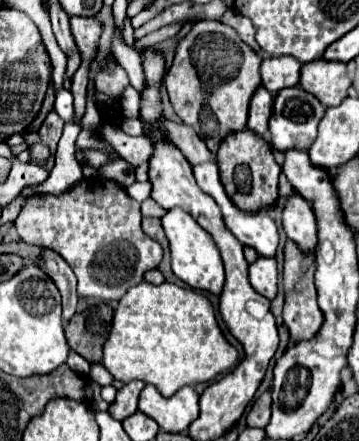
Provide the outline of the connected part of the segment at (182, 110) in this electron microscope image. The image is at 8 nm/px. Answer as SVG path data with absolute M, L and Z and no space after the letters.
M197 21L179 41L165 87L175 113L205 139L213 153L225 135L245 129L249 99L261 83L259 65L261 57L239 39L233 27L221 21Z

